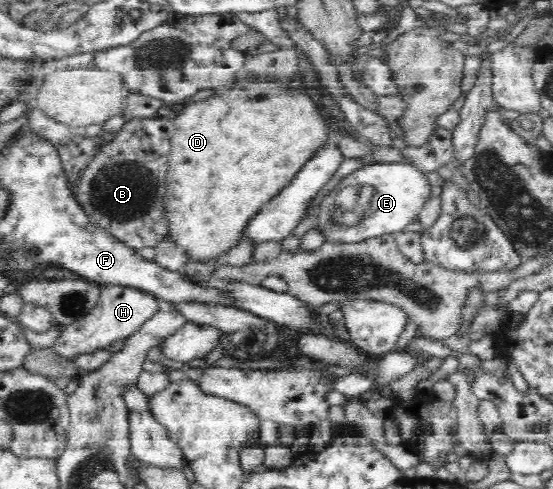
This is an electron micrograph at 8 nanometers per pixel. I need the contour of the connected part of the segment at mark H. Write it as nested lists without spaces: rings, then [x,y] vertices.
[[[105,285],[99,302],[83,318],[80,318],[81,320],[59,327],[61,334],[50,347],[51,359],[71,362],[78,360],[79,356],[119,346],[129,336],[137,333],[147,320],[157,314],[158,310],[159,300],[150,294],[134,288]]]

